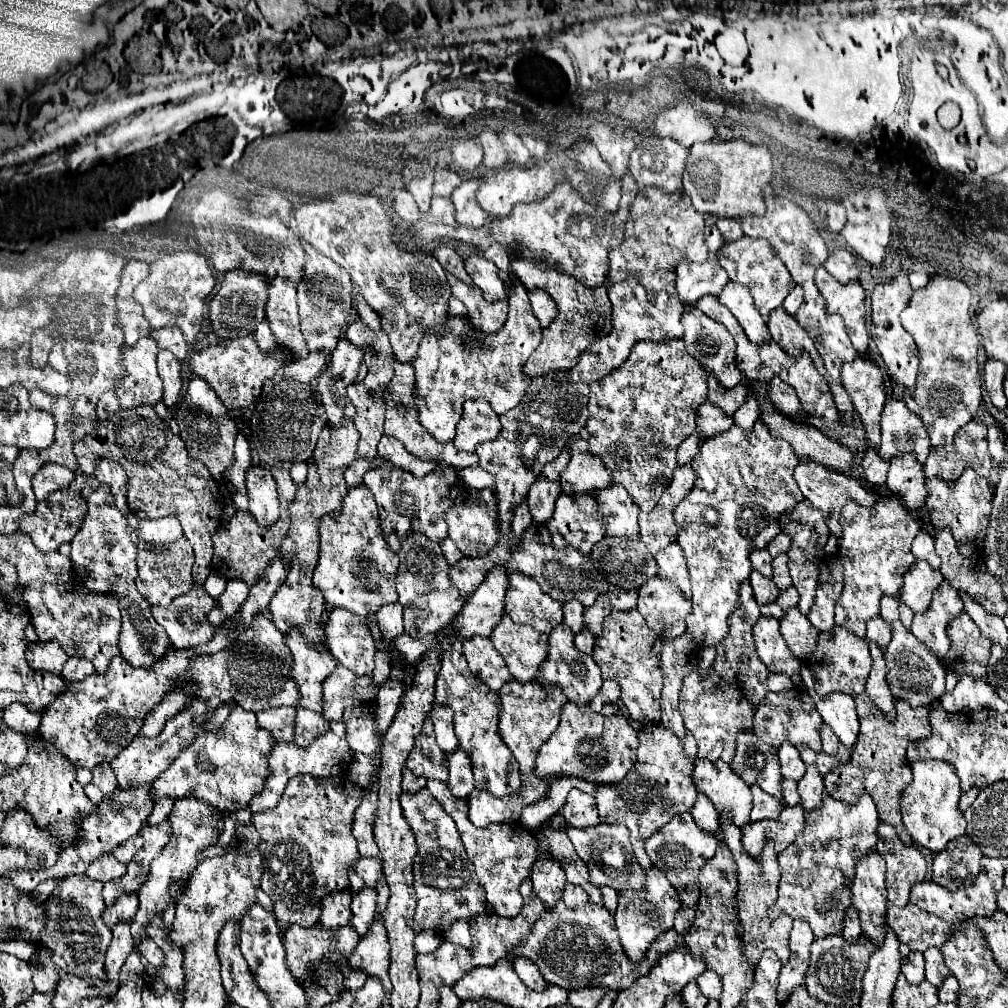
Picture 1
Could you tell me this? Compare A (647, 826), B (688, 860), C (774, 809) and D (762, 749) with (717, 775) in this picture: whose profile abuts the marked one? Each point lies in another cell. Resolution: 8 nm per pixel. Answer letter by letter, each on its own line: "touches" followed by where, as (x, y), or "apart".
A: touches (692, 778)
B: apart
C: touches (750, 803)
D: touches (739, 776)

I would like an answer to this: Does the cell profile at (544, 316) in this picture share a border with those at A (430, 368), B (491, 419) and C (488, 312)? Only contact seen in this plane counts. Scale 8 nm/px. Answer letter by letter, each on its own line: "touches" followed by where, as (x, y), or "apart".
A: touches (532, 311)
B: apart
C: apart

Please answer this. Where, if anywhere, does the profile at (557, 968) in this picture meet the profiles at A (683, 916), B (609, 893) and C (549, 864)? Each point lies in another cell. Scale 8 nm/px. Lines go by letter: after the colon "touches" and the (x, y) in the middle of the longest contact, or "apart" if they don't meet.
A: touches (676, 931)
B: touches (607, 909)
C: touches (554, 907)

